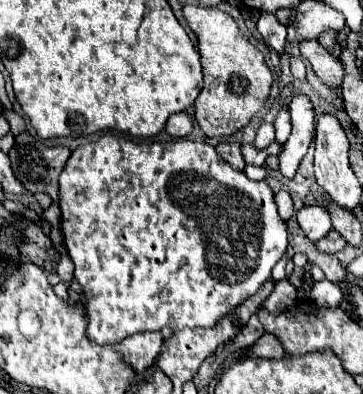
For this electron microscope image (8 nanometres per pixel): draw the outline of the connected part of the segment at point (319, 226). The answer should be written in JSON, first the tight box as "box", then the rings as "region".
{"box":[297,205,331,241],"region":[[[321,205],[301,207],[299,213],[297,213],[297,221],[299,221],[299,227],[303,229],[303,233],[311,241],[319,241],[331,231],[329,211],[325,207],[321,207]]]}

